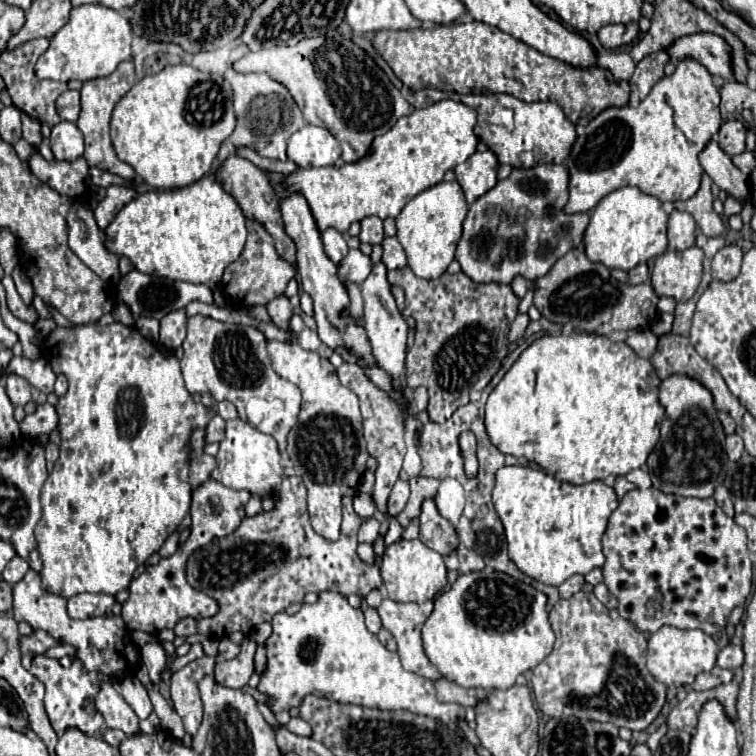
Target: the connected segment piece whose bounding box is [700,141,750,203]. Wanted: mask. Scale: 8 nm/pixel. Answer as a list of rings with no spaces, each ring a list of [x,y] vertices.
[[[710,141],[700,153],[700,165],[710,175],[710,179],[726,191],[728,197],[746,203],[750,199],[748,177],[732,163],[732,159],[718,147],[716,141]]]

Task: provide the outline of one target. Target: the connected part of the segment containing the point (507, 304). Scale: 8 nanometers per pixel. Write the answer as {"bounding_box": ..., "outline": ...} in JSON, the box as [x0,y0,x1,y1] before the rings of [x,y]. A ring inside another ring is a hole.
{"bounding_box":[388,267,520,423],"outline":[[[402,267],[396,271],[388,271],[388,281],[390,285],[402,287],[406,293],[406,309],[402,315],[406,317],[408,311],[408,315],[416,319],[414,345],[408,351],[406,385],[412,389],[424,385],[430,395],[428,403],[430,421],[444,423],[444,419],[448,419],[458,407],[468,403],[470,391],[482,391],[490,383],[490,379],[498,373],[502,359],[508,355],[508,325],[518,315],[520,297],[514,295],[510,285],[498,285],[498,283],[478,285],[470,281],[462,271],[456,275],[444,273],[438,279],[426,281],[416,277],[410,267]]]}

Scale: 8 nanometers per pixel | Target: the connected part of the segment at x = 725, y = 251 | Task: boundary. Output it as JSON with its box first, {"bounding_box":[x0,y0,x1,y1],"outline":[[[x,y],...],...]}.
{"bounding_box":[712,245,744,281],"outline":[[[738,245],[722,247],[712,259],[712,277],[718,281],[732,281],[740,273],[742,257],[744,253]]]}

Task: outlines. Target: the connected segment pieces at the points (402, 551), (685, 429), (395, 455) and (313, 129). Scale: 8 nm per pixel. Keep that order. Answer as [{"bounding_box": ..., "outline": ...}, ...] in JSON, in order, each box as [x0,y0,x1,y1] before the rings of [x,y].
[{"bounding_box":[380,539,448,603],"outline":[[[400,539],[386,547],[386,553],[380,563],[380,575],[384,581],[384,591],[392,601],[398,603],[424,603],[428,599],[434,599],[448,583],[446,579],[446,565],[440,553],[426,547],[420,539],[406,541]]]},{"bounding_box":[648,375,726,497],"outline":[[[670,375],[660,385],[660,403],[666,409],[666,417],[660,425],[660,441],[648,457],[648,471],[652,485],[664,493],[684,497],[712,497],[718,483],[726,473],[724,429],[714,407],[712,393],[696,379],[686,375]]]},{"bounding_box":[338,363,406,515],"outline":[[[344,363],[338,367],[338,379],[344,387],[348,387],[350,391],[354,391],[360,399],[360,411],[364,417],[364,439],[368,441],[368,453],[372,457],[376,457],[378,461],[378,469],[376,469],[376,485],[372,491],[374,503],[378,507],[378,511],[382,515],[388,515],[388,497],[390,491],[394,487],[394,483],[398,481],[400,469],[402,469],[402,459],[406,455],[406,443],[404,443],[404,417],[402,417],[402,409],[396,403],[396,399],[386,393],[384,389],[376,387],[366,371],[356,365],[356,363]]]},{"bounding_box":[288,125,342,169],"outline":[[[316,125],[302,127],[288,141],[288,159],[302,169],[334,165],[340,155],[342,149],[338,141],[330,135],[330,131]]]}]

